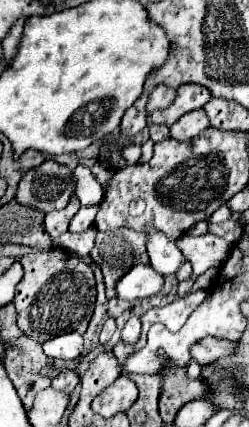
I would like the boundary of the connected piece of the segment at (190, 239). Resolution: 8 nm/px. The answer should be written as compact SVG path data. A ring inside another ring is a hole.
M184 234L184 236L180 236L180 240L176 240L176 246L182 250L182 254L192 264L193 269L191 277L179 283L177 299L185 296L202 272L206 272L212 266L220 268L232 250L232 244L214 234L204 234L204 236Z

